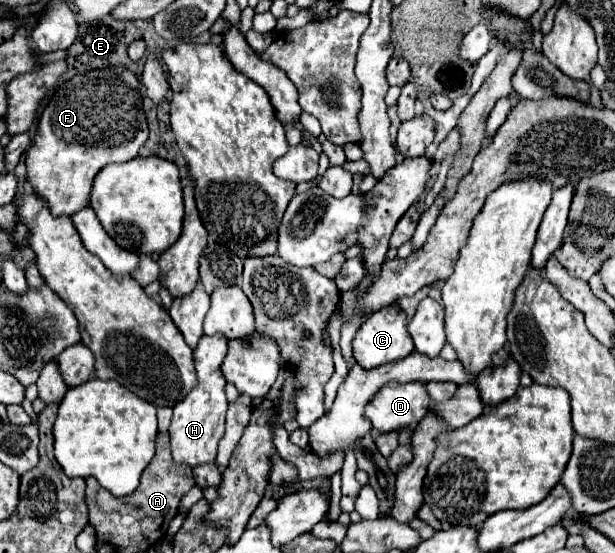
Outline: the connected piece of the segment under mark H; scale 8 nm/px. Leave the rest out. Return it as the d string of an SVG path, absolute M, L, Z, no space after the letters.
M202 336L196 350L194 350L194 366L198 374L198 386L174 406L174 416L170 424L170 446L172 446L172 460L178 466L202 466L208 462L216 462L218 442L224 436L224 422L226 422L226 394L224 386L226 380L220 372L220 364L226 354L226 336Z

